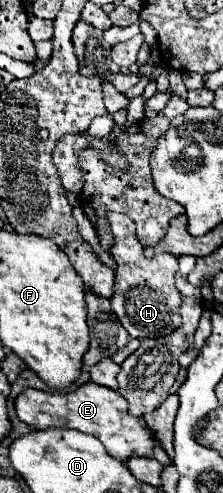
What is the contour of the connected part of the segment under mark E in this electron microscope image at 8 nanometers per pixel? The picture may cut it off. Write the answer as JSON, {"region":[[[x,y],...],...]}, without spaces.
{"region":[[[92,381],[80,385],[72,393],[46,393],[46,391],[26,389],[16,399],[16,413],[20,421],[28,423],[34,429],[50,429],[50,427],[76,429],[94,435],[102,441],[106,451],[120,461],[128,461],[130,457],[154,457],[156,437],[148,433],[144,421],[140,423],[138,417],[128,413],[128,403],[118,391],[100,387]]]}

